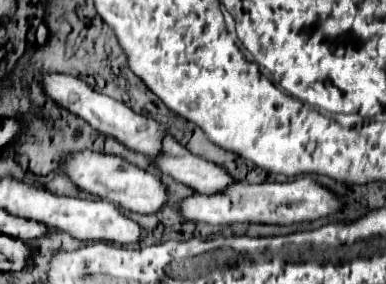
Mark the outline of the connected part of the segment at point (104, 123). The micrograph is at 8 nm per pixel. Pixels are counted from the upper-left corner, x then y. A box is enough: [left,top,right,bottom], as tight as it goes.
[42,75,166,159]

